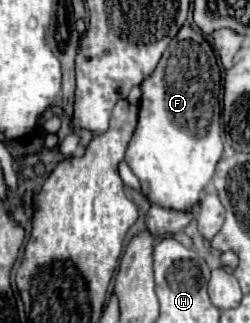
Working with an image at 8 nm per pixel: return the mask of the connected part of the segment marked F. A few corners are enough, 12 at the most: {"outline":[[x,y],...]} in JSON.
{"outline":[[184,25],[142,81],[126,163],[190,209],[222,157],[220,67]]}

